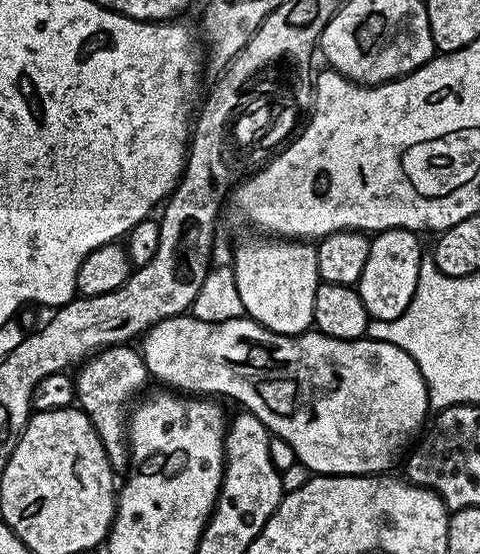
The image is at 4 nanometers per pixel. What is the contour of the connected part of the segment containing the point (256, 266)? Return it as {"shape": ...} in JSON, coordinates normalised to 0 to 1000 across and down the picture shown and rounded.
{"shape":[[[633,431],[508,435],[479,469],[510,567],[573,601],[617,606],[652,592],[654,532],[669,514],[656,448]]]}

